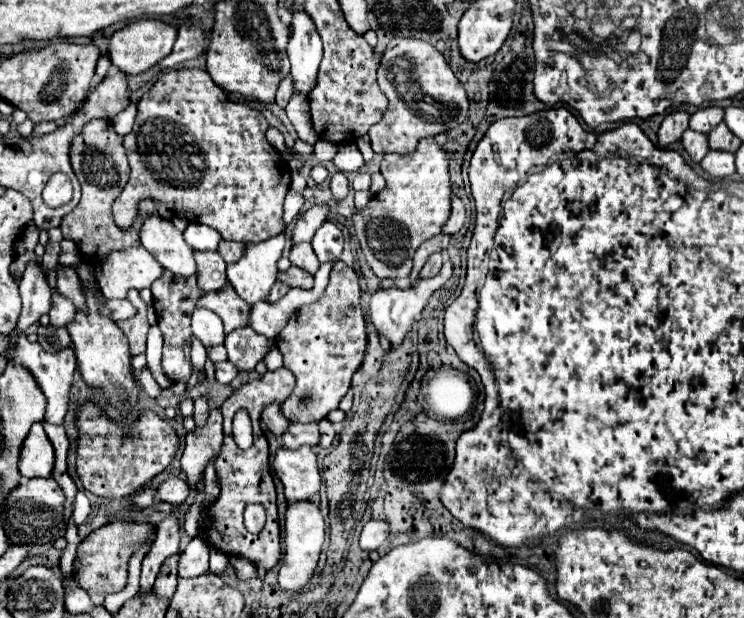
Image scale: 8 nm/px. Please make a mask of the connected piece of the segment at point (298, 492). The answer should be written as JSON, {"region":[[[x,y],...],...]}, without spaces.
{"region":[[[310,446],[298,450],[280,448],[274,458],[274,472],[284,484],[286,500],[312,500],[320,494],[322,476],[316,454]]]}

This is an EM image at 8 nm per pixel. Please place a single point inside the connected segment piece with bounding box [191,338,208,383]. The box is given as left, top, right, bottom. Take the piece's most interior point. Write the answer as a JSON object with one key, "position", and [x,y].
{"position":[198,357]}

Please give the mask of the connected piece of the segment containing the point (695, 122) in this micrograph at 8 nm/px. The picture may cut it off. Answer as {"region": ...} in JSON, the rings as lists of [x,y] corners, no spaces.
{"region":[[[706,106],[690,116],[690,128],[696,132],[708,134],[714,126],[718,126],[722,122],[722,118],[724,118],[724,108]]]}

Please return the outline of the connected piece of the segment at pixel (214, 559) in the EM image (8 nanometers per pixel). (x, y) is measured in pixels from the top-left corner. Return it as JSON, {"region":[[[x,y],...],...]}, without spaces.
{"region":[[[210,550],[210,570],[212,570],[214,574],[222,574],[222,572],[226,572],[226,570],[230,570],[230,568],[232,568],[232,566],[230,566],[228,558],[224,556],[224,552]]]}

